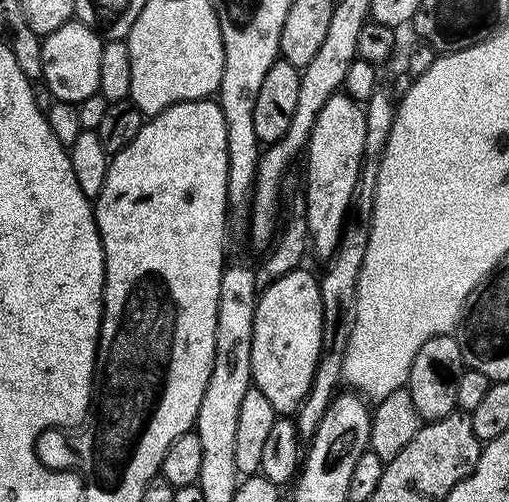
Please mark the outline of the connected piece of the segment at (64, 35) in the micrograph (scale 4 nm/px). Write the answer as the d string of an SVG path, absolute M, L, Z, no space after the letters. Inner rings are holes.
M71 19L64 27L56 27L56 31L42 38L42 75L46 81L49 95L56 101L67 101L73 105L87 100L98 93L100 87L100 51L103 38L94 29L89 29L83 21Z

